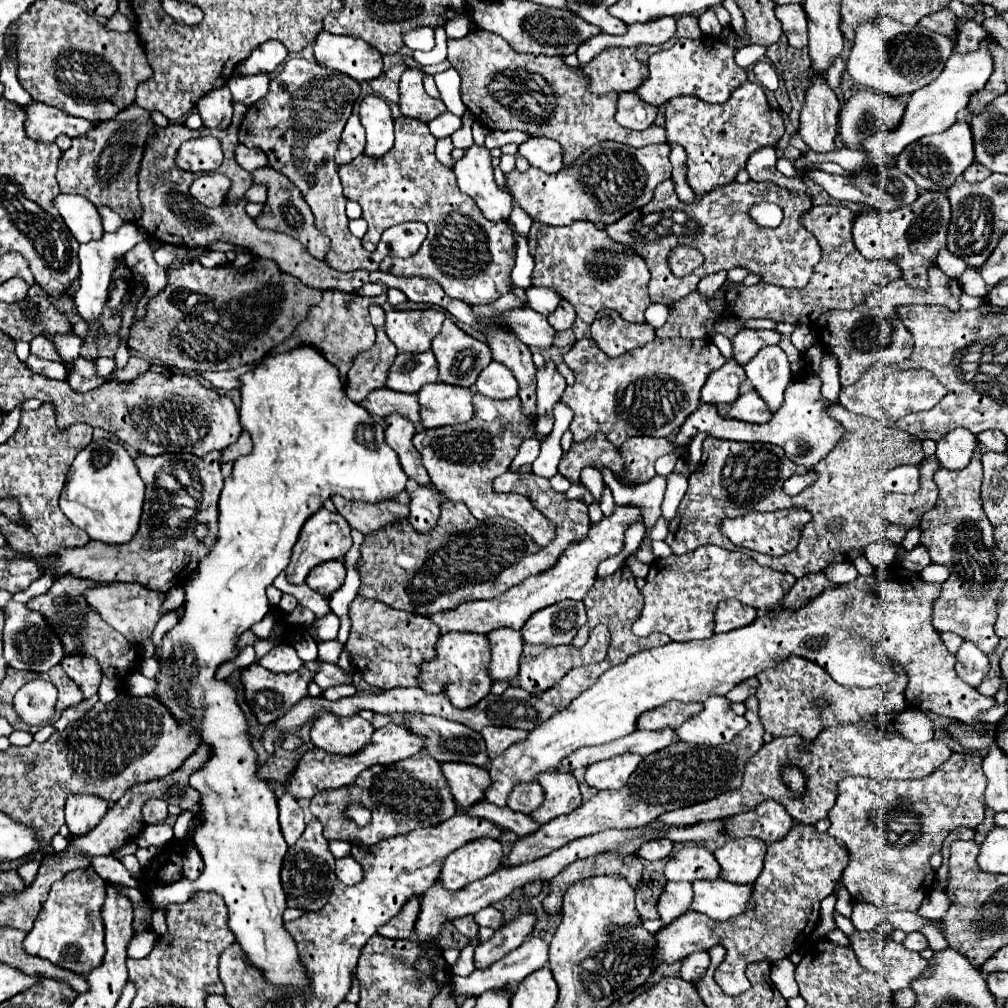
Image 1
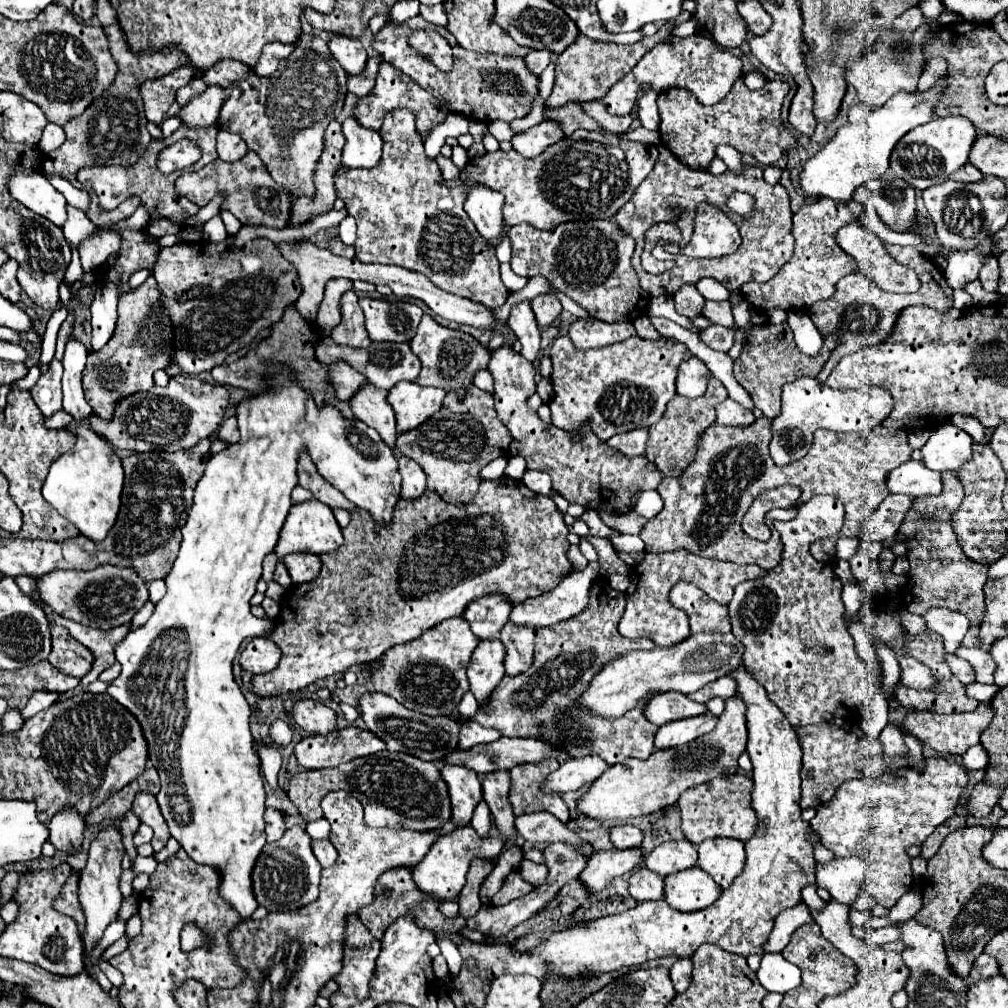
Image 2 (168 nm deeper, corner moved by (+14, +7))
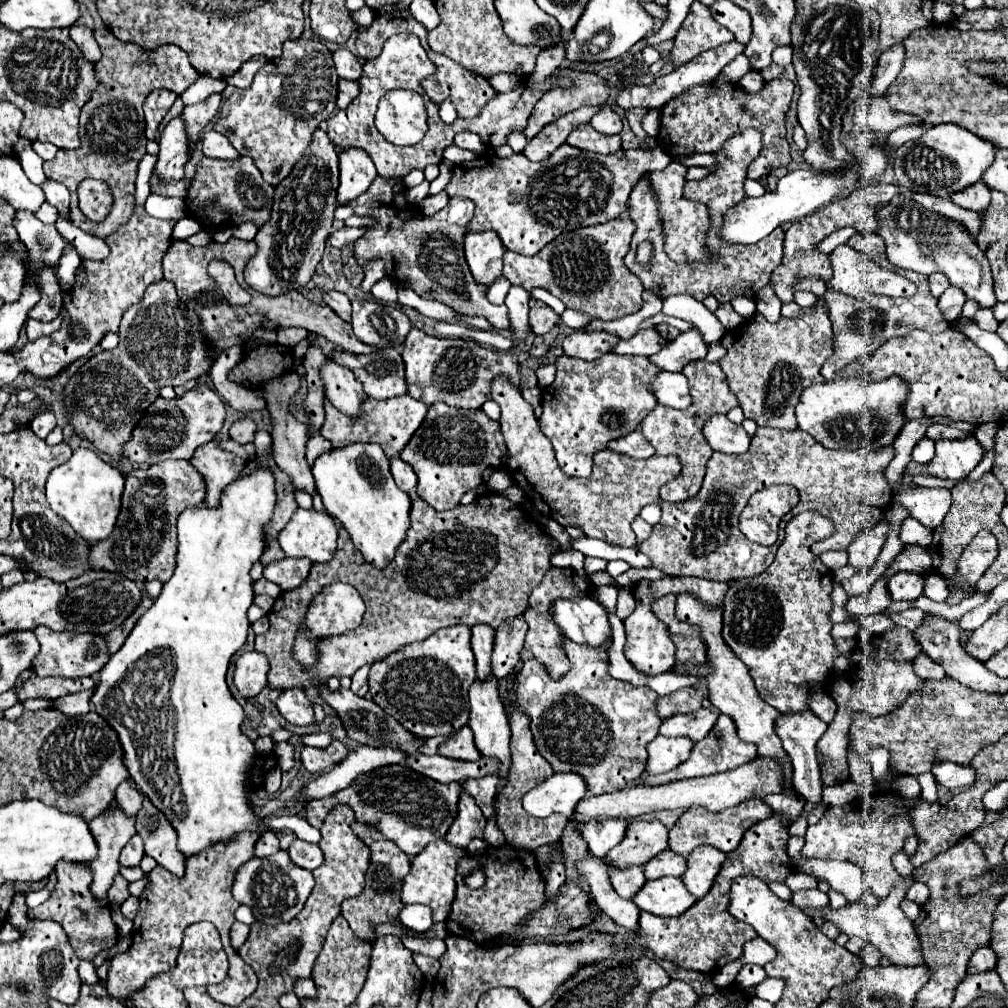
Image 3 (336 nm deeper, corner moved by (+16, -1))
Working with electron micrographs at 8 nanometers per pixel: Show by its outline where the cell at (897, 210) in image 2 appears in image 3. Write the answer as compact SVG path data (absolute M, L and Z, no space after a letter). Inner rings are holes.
M908 198L882 206L876 212L876 220L876 234L886 240L886 256L890 264L894 264L896 268L922 272L926 276L930 276L932 270L944 272L950 278L950 284L962 288L966 292L966 298L980 302L982 308L992 308L996 304L988 258L984 258L984 252L976 246L976 242L968 238L968 232L962 224L952 222L936 212L924 210Z

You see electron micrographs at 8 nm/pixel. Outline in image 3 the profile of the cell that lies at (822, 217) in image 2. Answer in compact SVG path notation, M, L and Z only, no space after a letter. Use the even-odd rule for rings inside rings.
M872 182L864 188L858 188L854 192L850 192L844 198L836 198L836 202L830 202L828 206L816 210L816 214L810 214L808 218L796 220L788 230L786 230L786 238L784 238L784 258L782 264L774 270L774 278L770 280L772 290L776 292L776 296L780 298L782 304L794 302L794 284L804 280L804 278L820 278L826 284L832 278L832 264L830 264L830 254L822 254L818 248L818 244L830 236L832 232L846 228L846 226L854 226L854 228L868 228L868 234L876 232L876 212L878 212L878 204L886 204L892 200L892 196L898 194L898 186L894 184L884 184L884 182Z

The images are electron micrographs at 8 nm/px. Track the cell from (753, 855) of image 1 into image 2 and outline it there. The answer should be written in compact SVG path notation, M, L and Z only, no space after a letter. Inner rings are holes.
M710 838L698 844L696 866L710 874L720 888L726 888L736 878L736 874L740 874L744 856L742 842L732 838Z

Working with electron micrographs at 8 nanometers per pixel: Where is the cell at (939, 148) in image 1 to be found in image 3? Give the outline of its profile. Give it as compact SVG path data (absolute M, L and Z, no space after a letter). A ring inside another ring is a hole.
M938 124L928 128L918 140L910 140L894 152L894 174L896 182L912 192L950 196L982 178L982 172L992 164L996 148L976 134L956 126Z

